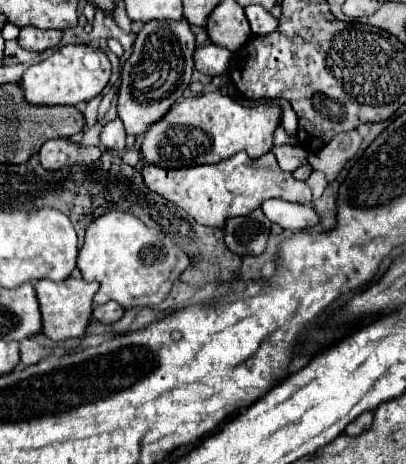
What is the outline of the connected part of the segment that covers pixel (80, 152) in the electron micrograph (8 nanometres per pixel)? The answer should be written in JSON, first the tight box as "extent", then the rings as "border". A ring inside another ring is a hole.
{"extent":[39,139,103,171],"border":[[[51,139],[47,141],[41,151],[39,151],[39,161],[45,169],[49,171],[59,171],[61,167],[71,167],[71,165],[93,165],[99,161],[103,153],[103,147],[85,147],[77,145],[69,139]]]}

